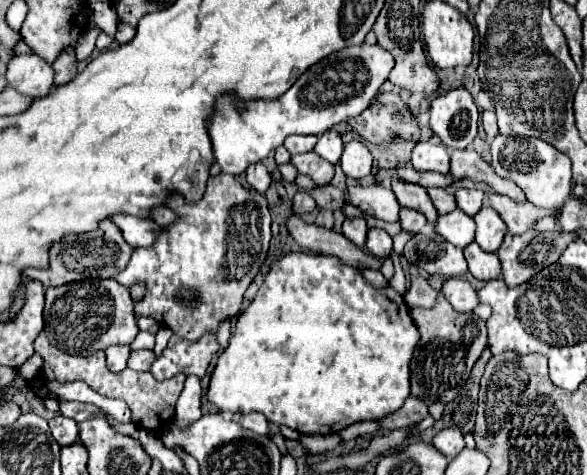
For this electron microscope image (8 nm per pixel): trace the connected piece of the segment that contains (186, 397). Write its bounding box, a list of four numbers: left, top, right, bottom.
[176,376,202,428]

